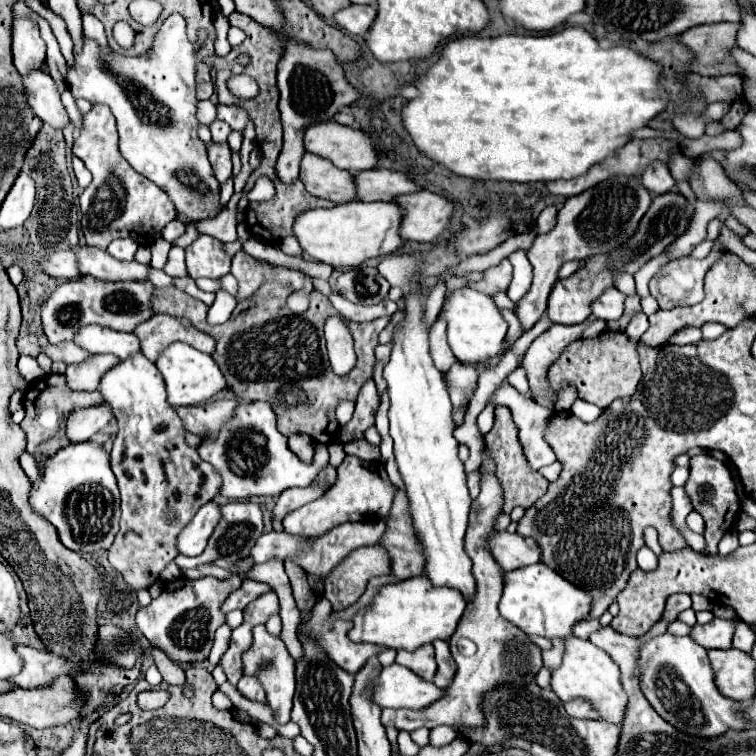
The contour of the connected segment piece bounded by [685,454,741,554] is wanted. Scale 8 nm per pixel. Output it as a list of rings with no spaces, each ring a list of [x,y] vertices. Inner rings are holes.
[[[709,454],[693,456],[691,458],[691,476],[685,484],[687,494],[691,496],[693,508],[703,516],[705,520],[705,540],[707,540],[707,552],[717,554],[717,544],[723,538],[723,534],[735,524],[737,514],[739,514],[739,498],[735,494],[735,484],[731,478],[729,468],[721,462],[715,460]]]

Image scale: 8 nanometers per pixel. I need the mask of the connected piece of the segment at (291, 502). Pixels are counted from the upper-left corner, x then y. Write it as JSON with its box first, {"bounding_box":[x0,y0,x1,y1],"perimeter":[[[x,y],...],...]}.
{"bounding_box":[273,486,323,520],"perimeter":[[[307,486],[307,488],[291,488],[287,492],[283,492],[273,508],[273,520],[283,520],[291,510],[315,500],[317,496],[321,496],[323,490],[317,486]]]}

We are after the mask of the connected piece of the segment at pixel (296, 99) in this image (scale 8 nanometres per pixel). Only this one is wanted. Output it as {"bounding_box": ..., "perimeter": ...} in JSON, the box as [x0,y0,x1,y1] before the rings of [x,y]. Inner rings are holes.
{"bounding_box":[277,42,361,182],"perimeter":[[[297,42],[287,44],[285,56],[277,68],[277,86],[281,90],[279,110],[285,132],[283,150],[277,160],[277,176],[283,182],[295,182],[299,178],[299,164],[305,154],[305,130],[319,120],[333,118],[341,108],[349,108],[353,102],[361,98],[361,94],[355,86],[349,84],[341,64],[335,60],[331,50],[315,50],[311,46]]]}

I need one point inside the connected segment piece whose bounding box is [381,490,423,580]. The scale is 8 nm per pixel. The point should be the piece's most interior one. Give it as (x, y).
(406, 560)

